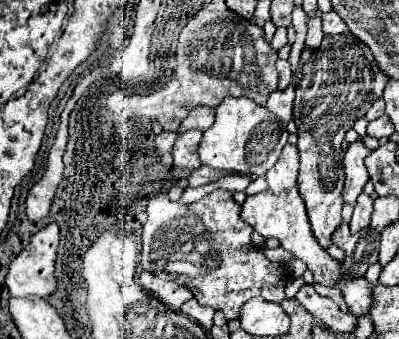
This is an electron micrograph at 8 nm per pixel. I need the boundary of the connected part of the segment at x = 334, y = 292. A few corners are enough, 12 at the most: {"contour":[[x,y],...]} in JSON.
{"contour":[[315,283],[315,291],[333,299],[341,311],[349,311],[341,289]]}

